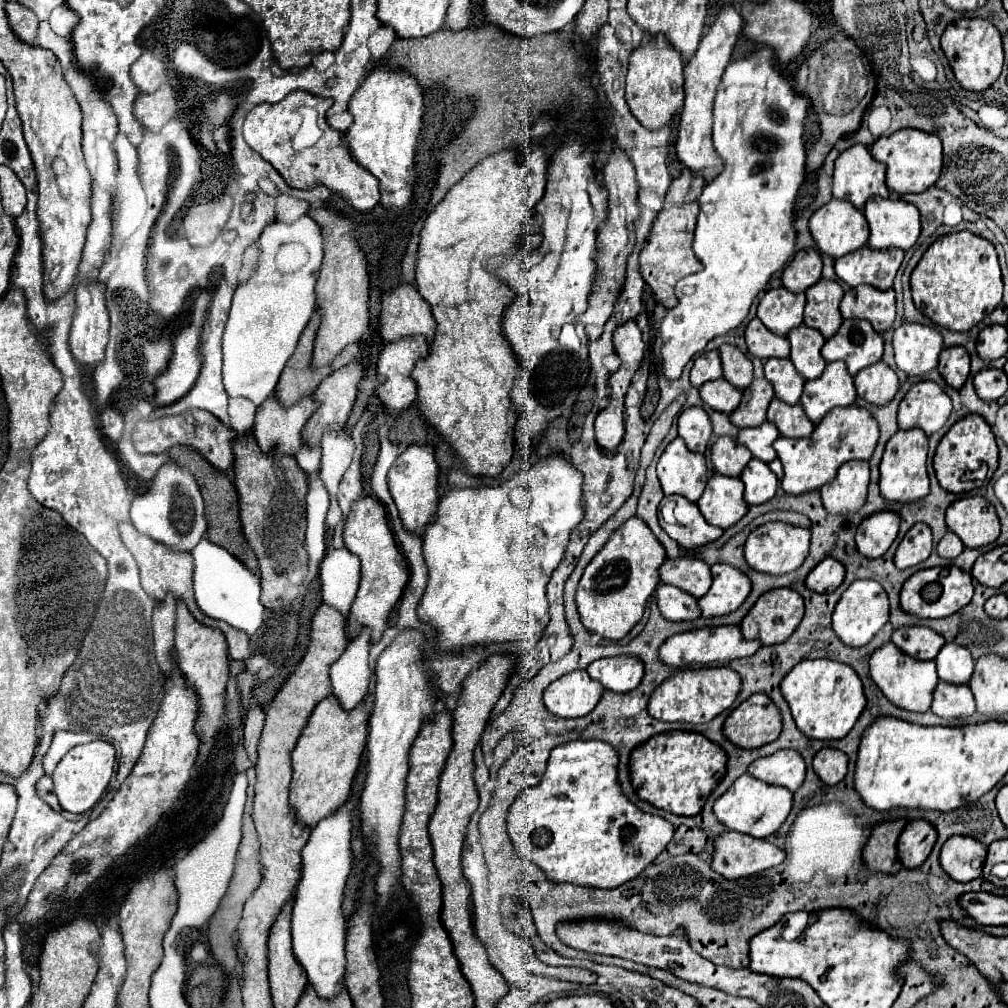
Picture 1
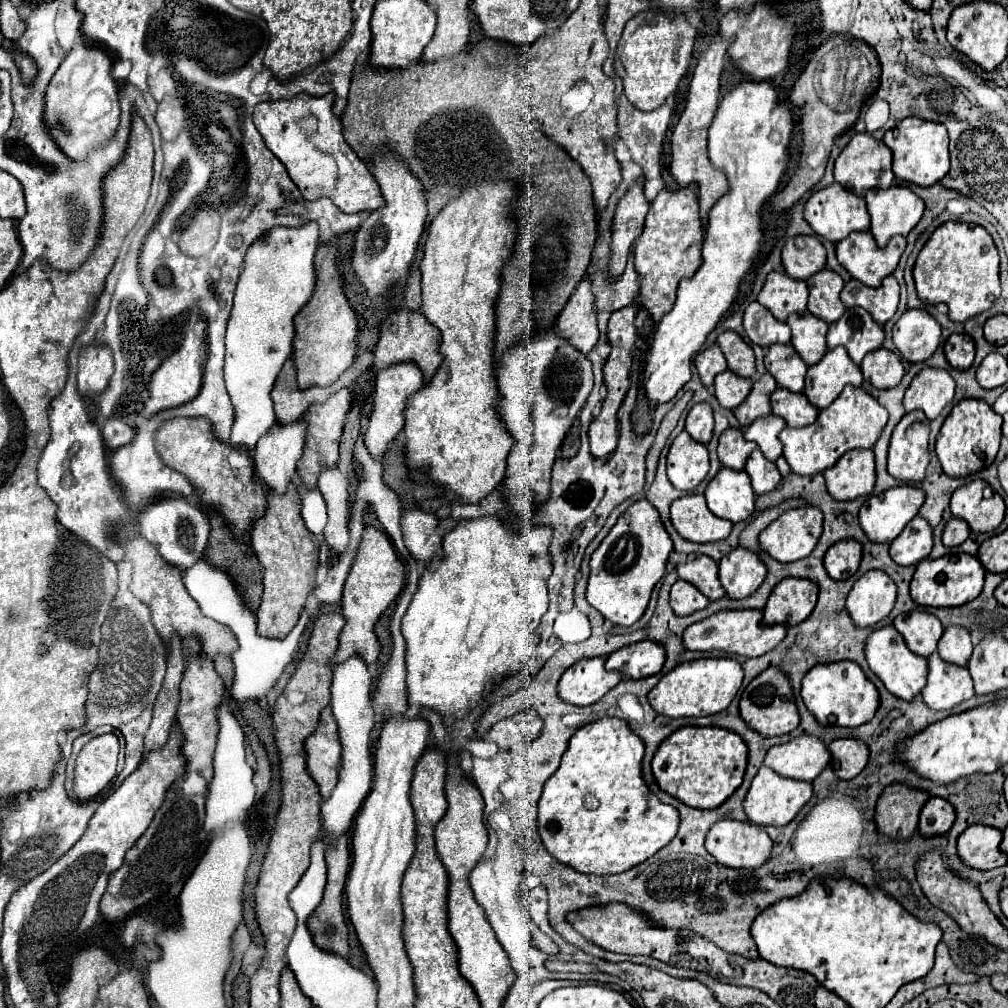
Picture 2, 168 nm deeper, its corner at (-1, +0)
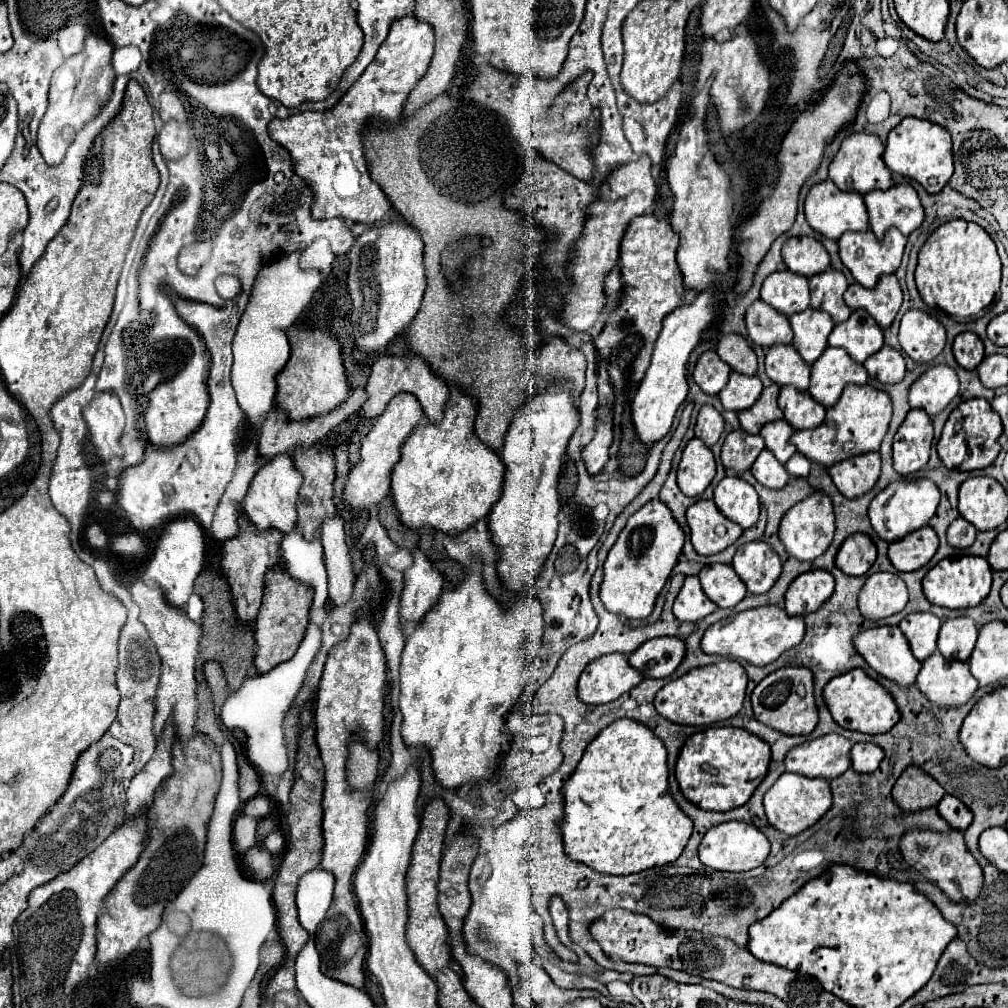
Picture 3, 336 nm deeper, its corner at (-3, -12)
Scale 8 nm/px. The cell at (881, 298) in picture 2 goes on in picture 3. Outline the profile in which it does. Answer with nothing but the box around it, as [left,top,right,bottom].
[845,275,903,329]

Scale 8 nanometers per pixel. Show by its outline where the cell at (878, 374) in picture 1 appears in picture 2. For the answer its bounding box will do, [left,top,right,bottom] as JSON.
[861,349,903,389]

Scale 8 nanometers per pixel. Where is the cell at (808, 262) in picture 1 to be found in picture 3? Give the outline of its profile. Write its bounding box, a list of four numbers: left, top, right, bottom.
[783,237,829,277]

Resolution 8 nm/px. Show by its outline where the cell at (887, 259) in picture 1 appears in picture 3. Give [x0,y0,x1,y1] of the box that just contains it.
[839,229,905,287]

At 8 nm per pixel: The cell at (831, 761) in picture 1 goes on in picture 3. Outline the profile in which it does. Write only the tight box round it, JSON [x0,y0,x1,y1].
[853,743,885,773]

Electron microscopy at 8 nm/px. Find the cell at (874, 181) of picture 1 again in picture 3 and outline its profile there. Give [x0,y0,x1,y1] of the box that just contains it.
[829,131,893,193]

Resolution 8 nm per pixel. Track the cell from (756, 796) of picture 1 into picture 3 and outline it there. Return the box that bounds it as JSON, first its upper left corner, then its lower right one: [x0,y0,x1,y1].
[763,773,833,835]

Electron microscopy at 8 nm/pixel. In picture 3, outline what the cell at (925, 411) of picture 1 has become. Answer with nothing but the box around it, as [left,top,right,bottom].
[909,365,959,417]

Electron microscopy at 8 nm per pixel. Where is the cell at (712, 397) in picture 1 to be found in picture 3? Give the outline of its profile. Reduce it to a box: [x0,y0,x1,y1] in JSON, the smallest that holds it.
[719,371,763,413]

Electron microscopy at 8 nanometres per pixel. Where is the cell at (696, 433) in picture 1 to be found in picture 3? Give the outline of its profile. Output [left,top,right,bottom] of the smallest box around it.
[695,405,725,447]

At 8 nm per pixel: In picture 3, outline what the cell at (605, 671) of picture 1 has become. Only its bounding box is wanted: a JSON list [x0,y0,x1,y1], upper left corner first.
[629,637,685,677]

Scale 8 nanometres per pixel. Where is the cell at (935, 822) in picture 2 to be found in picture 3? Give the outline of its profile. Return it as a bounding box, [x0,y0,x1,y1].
[937,795,973,831]

